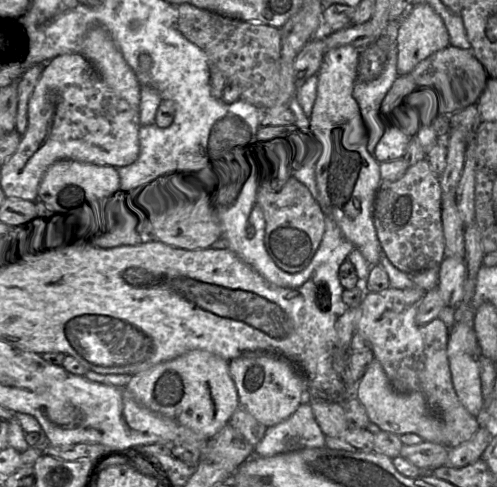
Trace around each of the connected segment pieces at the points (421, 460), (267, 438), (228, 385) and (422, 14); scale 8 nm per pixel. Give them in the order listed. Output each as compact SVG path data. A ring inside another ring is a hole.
M422 441L417 445L403 445L400 455L417 468L429 471L445 466L449 448L445 445Z
M309 398L300 404L298 409L286 420L268 427L263 439L255 446L254 455L272 457L278 454L294 452L302 449L321 448L326 446L325 435L317 423Z
M200 349L188 351L132 376L126 388L143 406L202 434L207 439L226 426L240 406L229 361Z
M415 2L395 28L398 76L409 74L414 67L433 53L447 47L449 35L441 17L426 3Z

